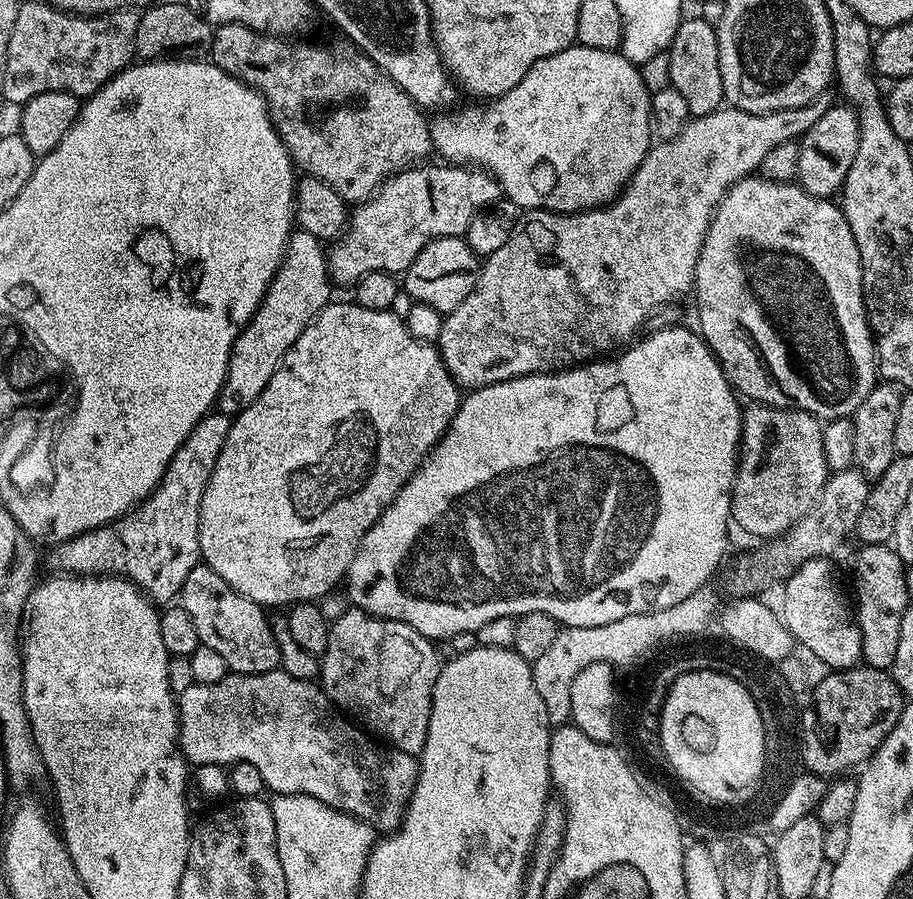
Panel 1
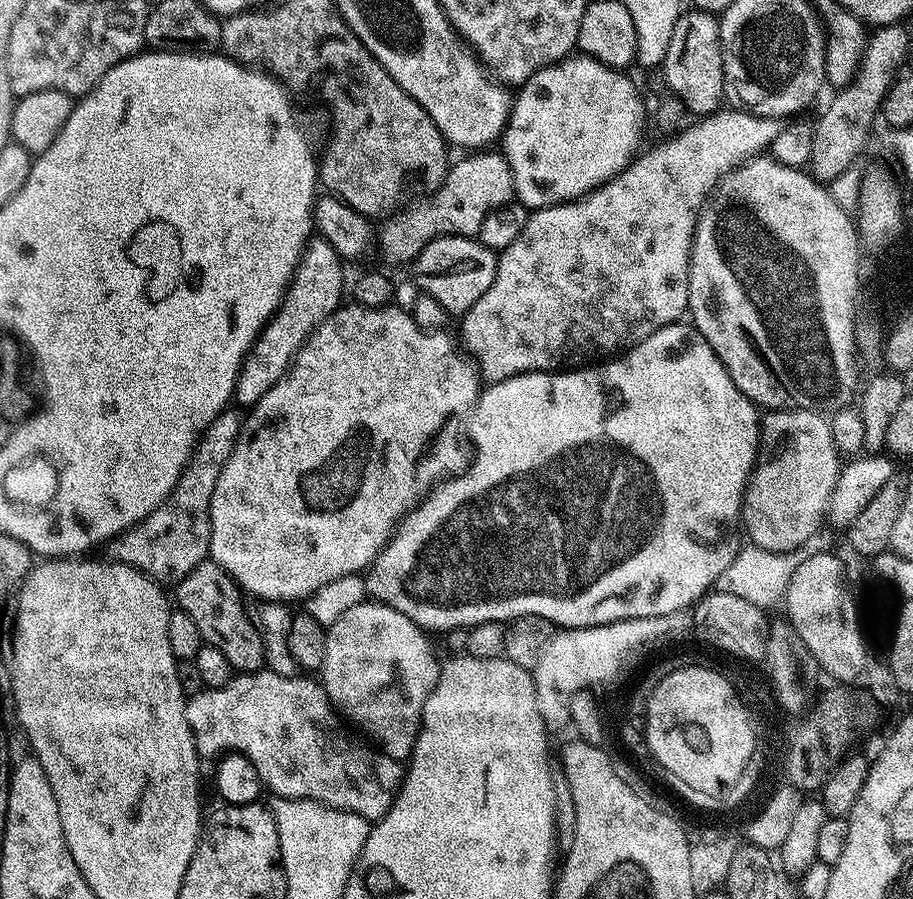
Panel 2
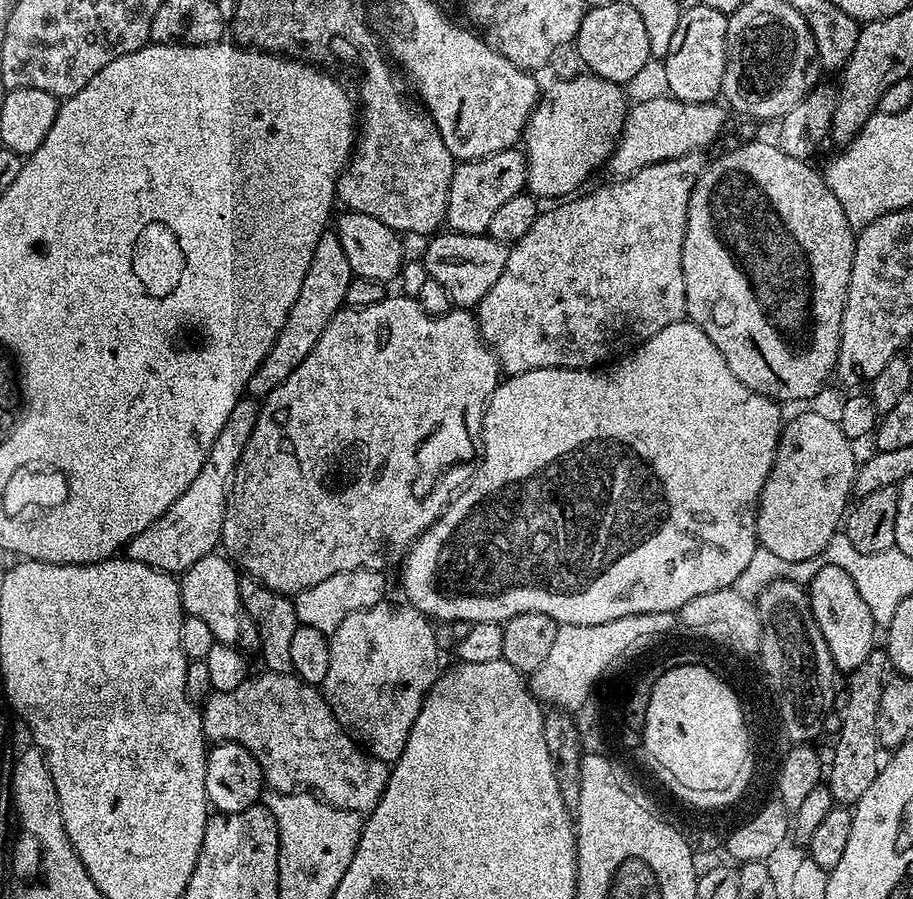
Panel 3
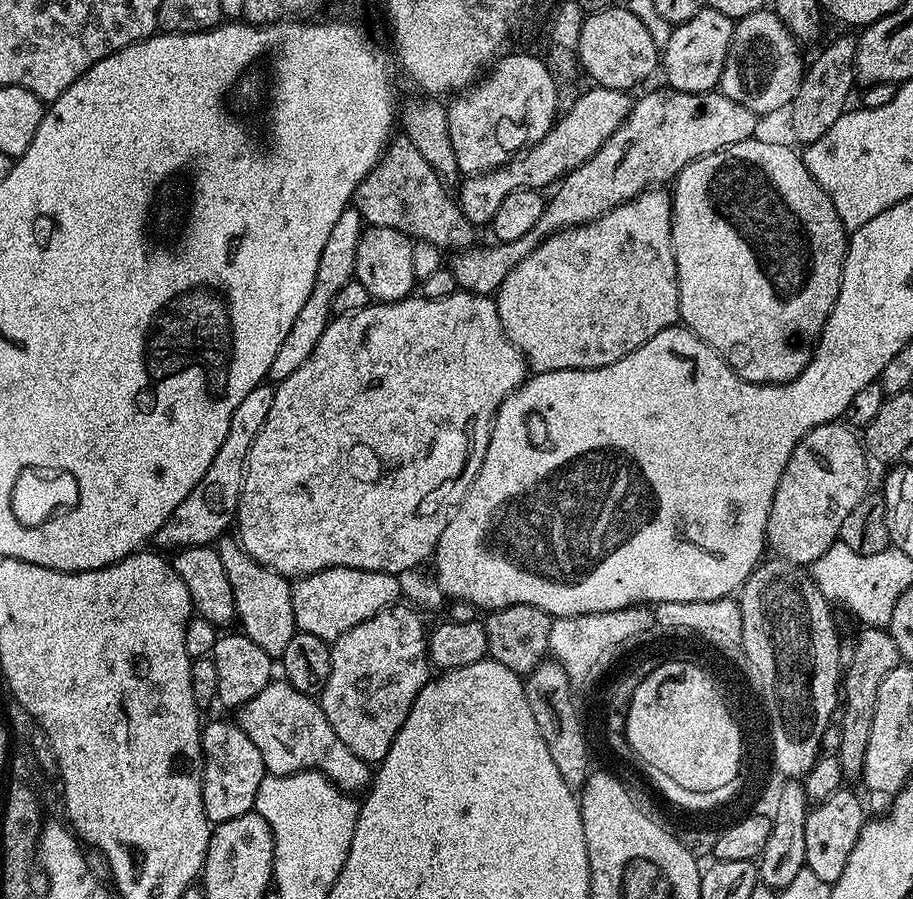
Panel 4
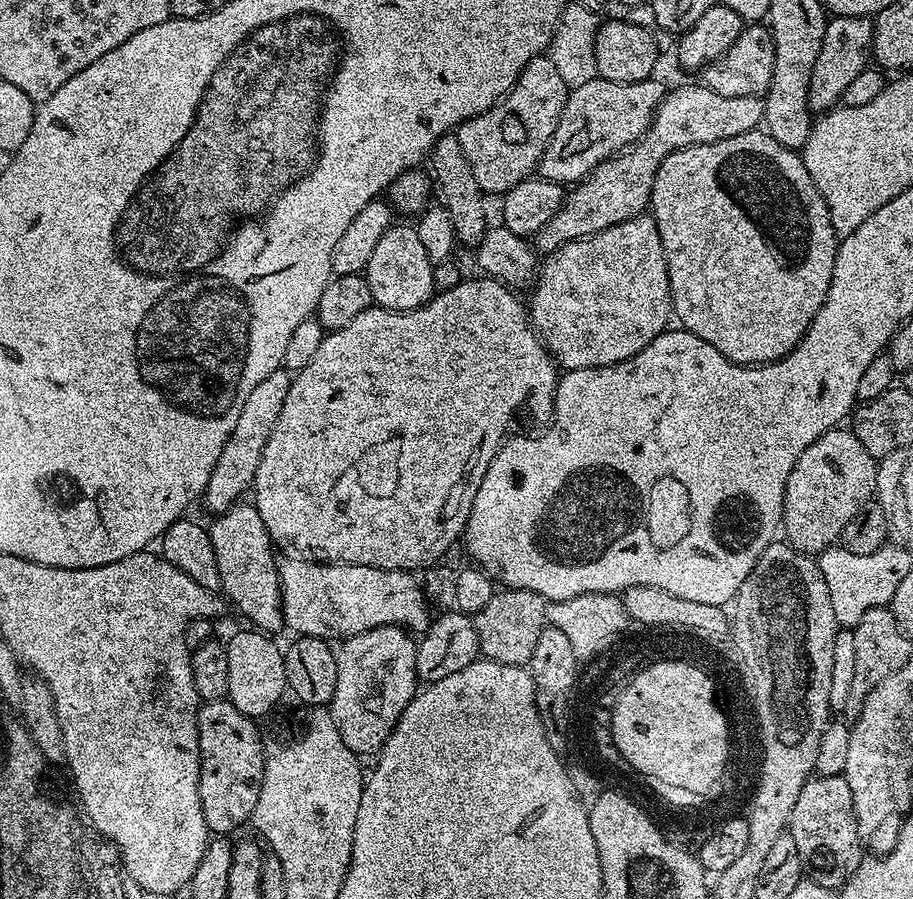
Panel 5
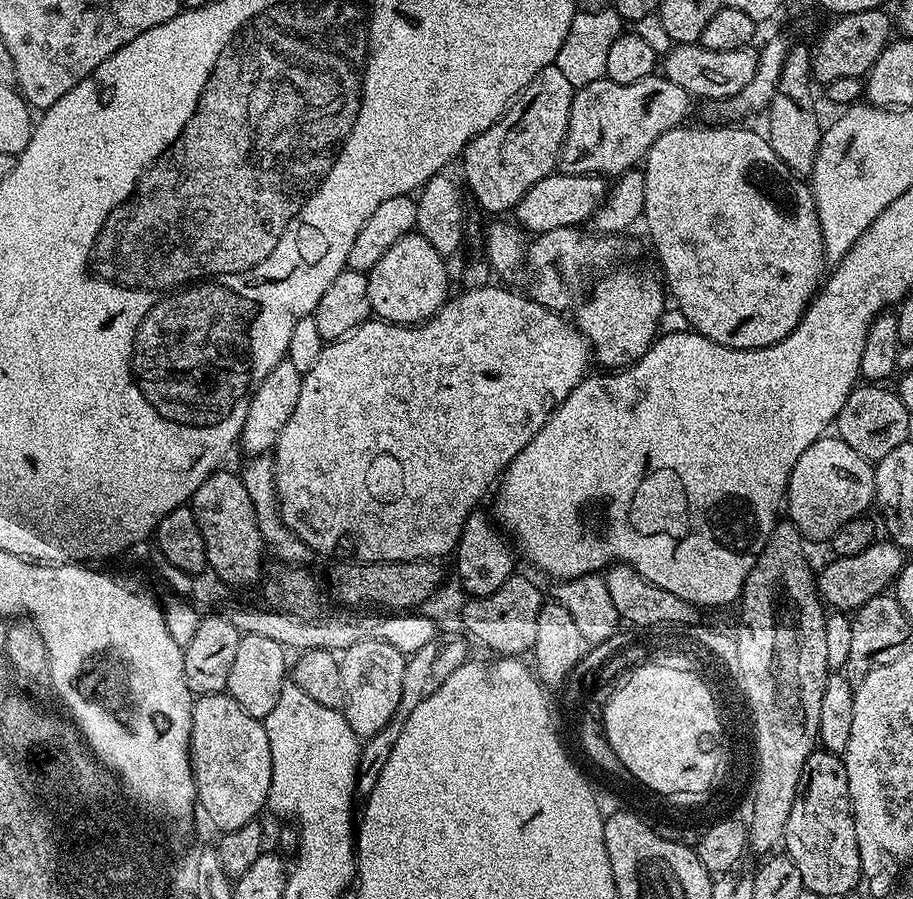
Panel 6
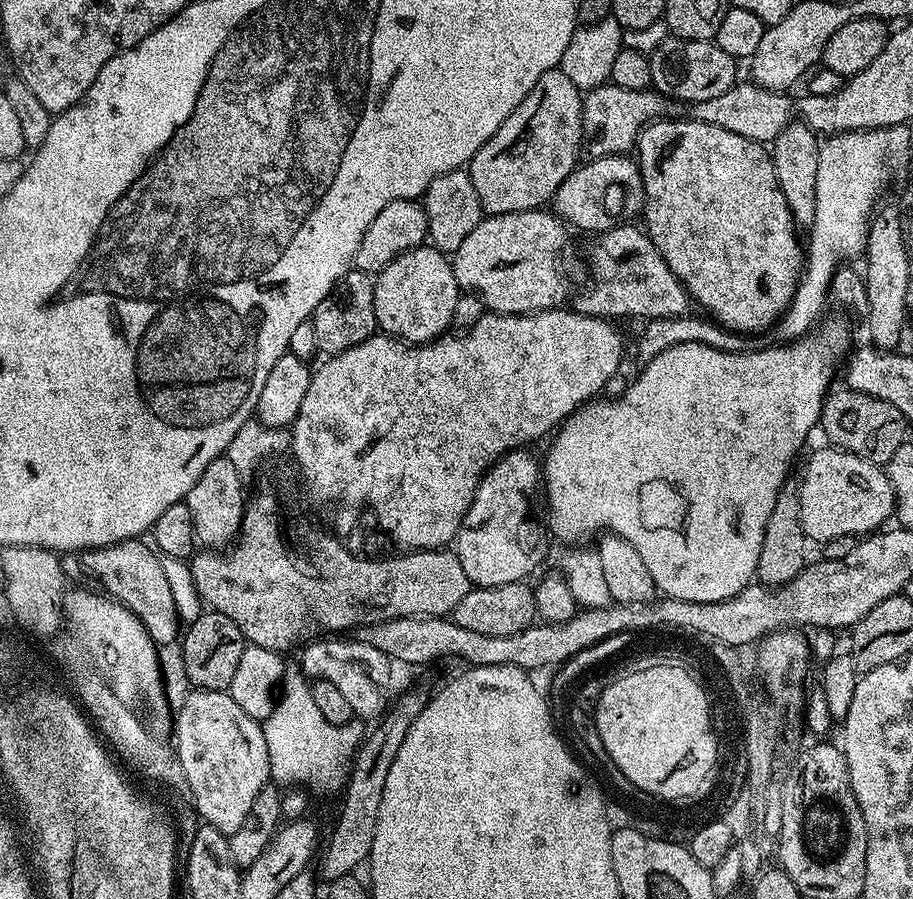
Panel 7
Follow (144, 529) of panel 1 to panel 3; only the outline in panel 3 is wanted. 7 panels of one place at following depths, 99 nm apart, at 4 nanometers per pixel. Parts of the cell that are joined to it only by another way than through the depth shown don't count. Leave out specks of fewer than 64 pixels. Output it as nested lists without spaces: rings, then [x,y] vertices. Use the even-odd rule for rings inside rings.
[[[241,398],[236,403],[234,410],[230,410],[230,418],[218,434],[202,470],[198,470],[198,478],[194,478],[188,489],[156,521],[146,526],[142,534],[128,541],[127,559],[137,560],[163,572],[179,574],[194,566],[198,558],[213,555],[217,551],[232,473],[236,471],[250,434],[254,434],[254,422],[259,413],[255,399]]]

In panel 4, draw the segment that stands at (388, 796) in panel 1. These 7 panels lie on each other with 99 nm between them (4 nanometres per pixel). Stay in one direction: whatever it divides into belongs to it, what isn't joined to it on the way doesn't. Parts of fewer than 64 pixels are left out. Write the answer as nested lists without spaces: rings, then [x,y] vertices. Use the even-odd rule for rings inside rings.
[[[273,679],[271,684],[254,694],[248,704],[238,709],[238,716],[240,728],[246,730],[250,742],[254,742],[258,754],[262,754],[265,773],[289,776],[315,770],[349,794],[363,793],[371,785],[373,769],[334,734],[334,726],[330,726],[319,703],[294,690],[287,680]]]

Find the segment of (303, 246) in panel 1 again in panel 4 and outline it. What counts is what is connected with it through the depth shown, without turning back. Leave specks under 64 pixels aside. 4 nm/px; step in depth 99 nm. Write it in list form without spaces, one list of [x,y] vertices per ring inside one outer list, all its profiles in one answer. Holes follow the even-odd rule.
[[[355,206],[342,210],[338,222],[334,222],[334,230],[330,230],[330,238],[326,238],[326,246],[322,246],[322,258],[318,258],[318,274],[314,282],[314,290],[310,290],[310,298],[306,298],[306,306],[298,310],[298,318],[294,318],[294,326],[290,326],[290,334],[286,334],[286,342],[282,342],[282,350],[278,350],[274,362],[270,362],[267,379],[279,382],[290,378],[310,353],[318,346],[318,338],[322,338],[322,330],[326,330],[332,316],[332,299],[346,282],[353,280],[356,274],[356,255],[358,242],[366,225],[361,219],[360,211]]]

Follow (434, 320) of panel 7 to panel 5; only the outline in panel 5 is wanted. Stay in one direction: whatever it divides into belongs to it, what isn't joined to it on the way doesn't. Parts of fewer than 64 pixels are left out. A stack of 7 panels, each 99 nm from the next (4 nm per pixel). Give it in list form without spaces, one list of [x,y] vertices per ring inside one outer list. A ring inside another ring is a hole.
[[[408,222],[400,223],[404,224],[393,223],[391,226],[388,226],[393,226],[393,228],[385,227],[383,231],[381,231],[378,242],[374,246],[374,254],[370,254],[370,262],[364,267],[362,274],[370,282],[370,294],[372,295],[373,305],[382,308],[389,308],[390,310],[394,310],[395,312],[409,312],[410,310],[414,310],[415,308],[421,308],[422,305],[428,303],[428,301],[432,299],[434,295],[434,287],[432,283],[432,269],[434,266],[430,262],[430,258],[426,258],[426,250],[422,247],[422,241],[418,239],[418,234],[416,233],[415,227],[413,227],[413,225]]]

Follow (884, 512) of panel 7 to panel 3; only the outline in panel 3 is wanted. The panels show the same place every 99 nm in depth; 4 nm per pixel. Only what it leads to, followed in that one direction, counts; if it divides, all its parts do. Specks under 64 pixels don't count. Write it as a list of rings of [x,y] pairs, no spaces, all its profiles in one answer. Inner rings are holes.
[[[804,412],[797,420],[789,424],[787,421],[781,427],[772,469],[762,486],[760,502],[756,506],[756,539],[759,547],[770,550],[770,554],[782,558],[787,564],[814,560],[823,553],[830,538],[838,535],[839,528],[836,527],[839,524],[841,527],[849,507],[848,495],[851,497],[854,492],[858,459],[852,453],[852,448],[853,441],[842,434],[839,423],[820,412]]]

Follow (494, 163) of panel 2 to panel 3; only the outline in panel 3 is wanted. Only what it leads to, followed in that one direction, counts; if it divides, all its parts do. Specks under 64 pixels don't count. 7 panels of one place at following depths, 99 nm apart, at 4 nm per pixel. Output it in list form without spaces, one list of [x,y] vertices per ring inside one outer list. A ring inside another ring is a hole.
[[[519,147],[507,148],[486,158],[457,163],[450,178],[448,205],[444,219],[453,232],[483,236],[490,226],[490,218],[510,198],[521,195],[528,182],[528,159]]]

